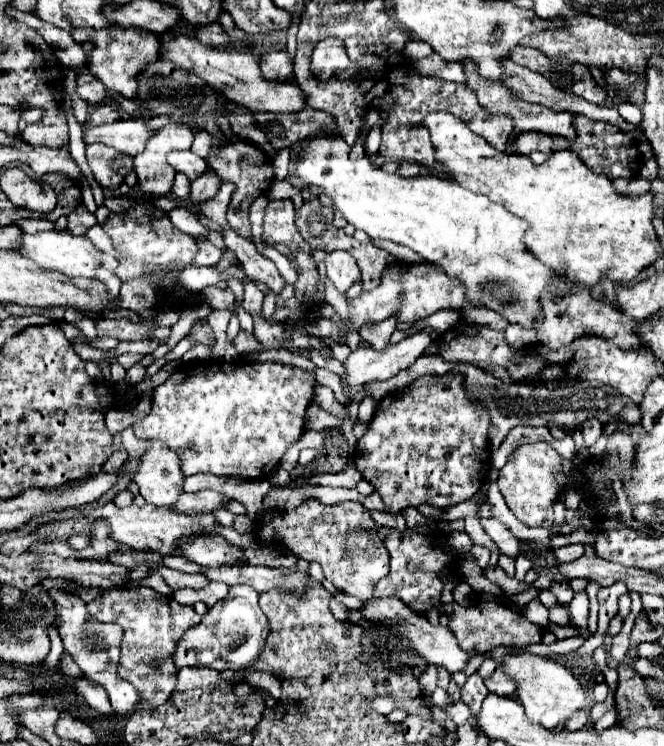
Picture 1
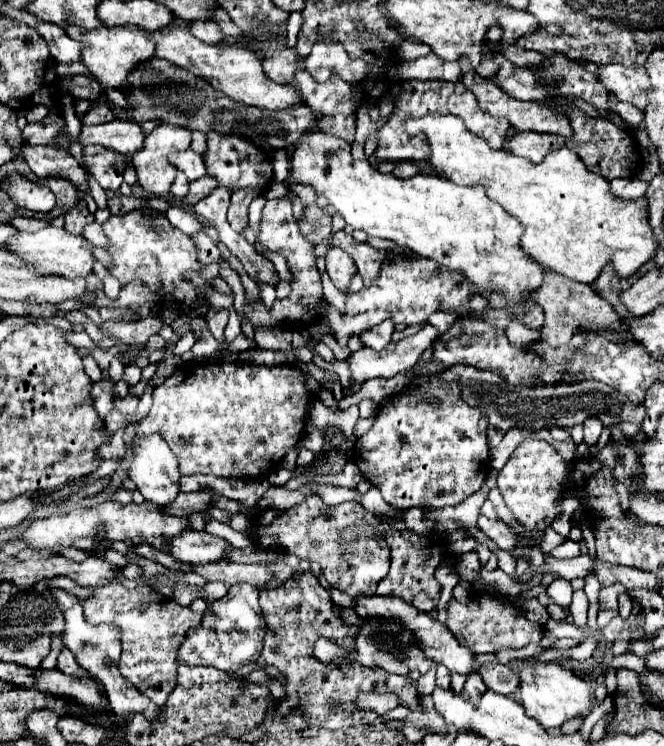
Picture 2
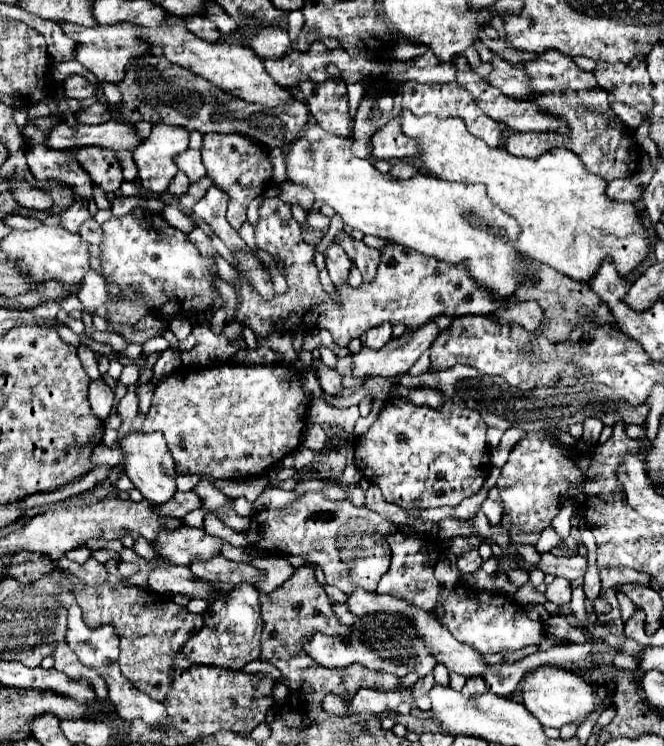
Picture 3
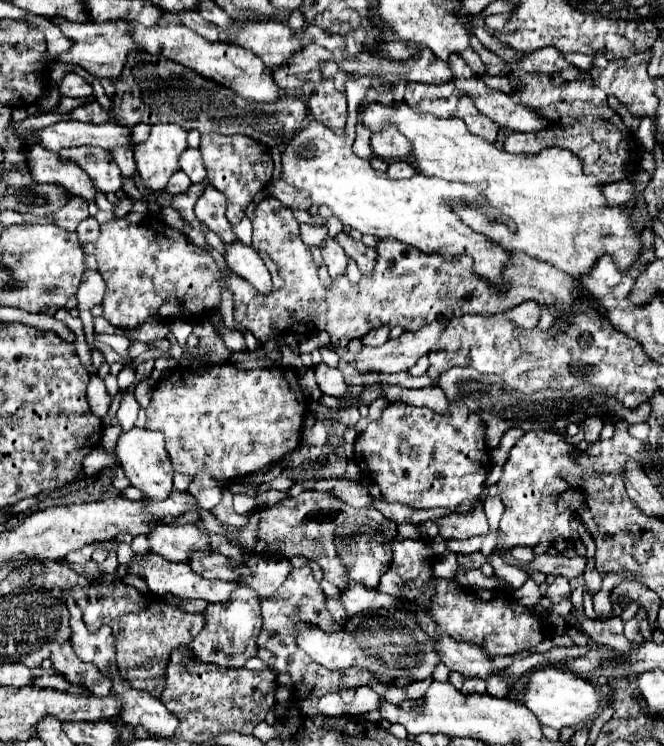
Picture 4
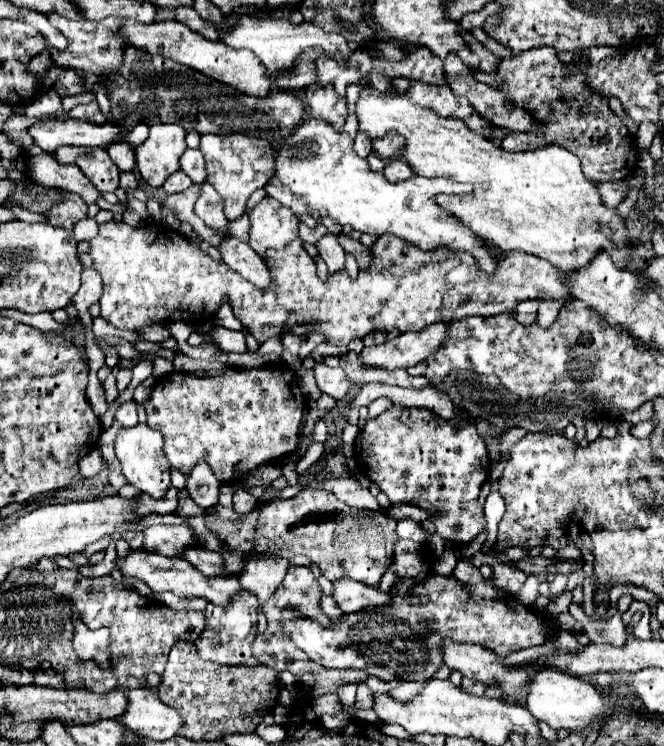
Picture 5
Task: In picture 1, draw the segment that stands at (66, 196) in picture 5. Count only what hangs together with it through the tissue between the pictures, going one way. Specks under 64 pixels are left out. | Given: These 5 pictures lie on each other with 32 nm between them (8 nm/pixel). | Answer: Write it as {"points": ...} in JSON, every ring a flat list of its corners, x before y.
{"points":[[80,204,80,206,68,216,68,232,70,232,70,234,76,234,76,236,86,234,86,230,92,228,94,224,96,224,96,216,90,214,84,204]]}

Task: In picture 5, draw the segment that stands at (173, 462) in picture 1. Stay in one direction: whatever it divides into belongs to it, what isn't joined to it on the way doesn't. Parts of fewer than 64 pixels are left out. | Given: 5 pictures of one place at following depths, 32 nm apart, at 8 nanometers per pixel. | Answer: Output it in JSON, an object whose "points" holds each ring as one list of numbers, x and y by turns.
{"points":[[138,424,138,426,132,426,132,428,122,428,116,436,116,458,120,460,122,464,122,472,124,476,128,478,128,482,132,486,136,486,140,492,152,496,154,500,160,500,166,496,168,488,172,486,170,484,170,462,162,450,164,446,164,440,162,440,162,434,146,424]]}

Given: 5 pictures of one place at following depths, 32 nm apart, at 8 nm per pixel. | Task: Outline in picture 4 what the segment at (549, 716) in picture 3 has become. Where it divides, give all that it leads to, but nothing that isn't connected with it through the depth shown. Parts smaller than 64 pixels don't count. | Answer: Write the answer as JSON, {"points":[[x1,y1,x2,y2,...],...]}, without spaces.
{"points":[[544,666,536,668,528,674,526,678,526,694,524,694,524,706,546,726,552,726,556,730,564,726,574,726,582,728,590,720,594,720,602,712,602,702,600,696,596,694,596,688,586,682,584,678,560,670,556,666]]}

